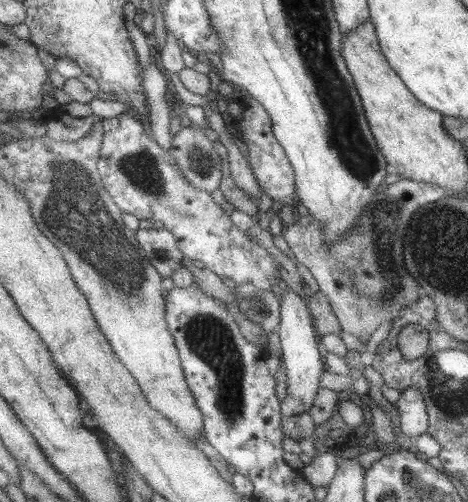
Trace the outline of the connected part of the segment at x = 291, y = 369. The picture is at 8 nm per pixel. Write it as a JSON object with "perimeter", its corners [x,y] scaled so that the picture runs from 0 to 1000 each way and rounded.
{"perimeter":[[[618,570],[600,584],[596,606],[596,647],[590,659],[596,667],[598,705],[611,735],[611,791],[596,805],[600,831],[620,831],[628,825],[654,821],[671,795],[679,771],[679,749],[688,741],[688,711],[679,701],[679,665],[671,657],[656,616],[656,596],[641,594]]]}

